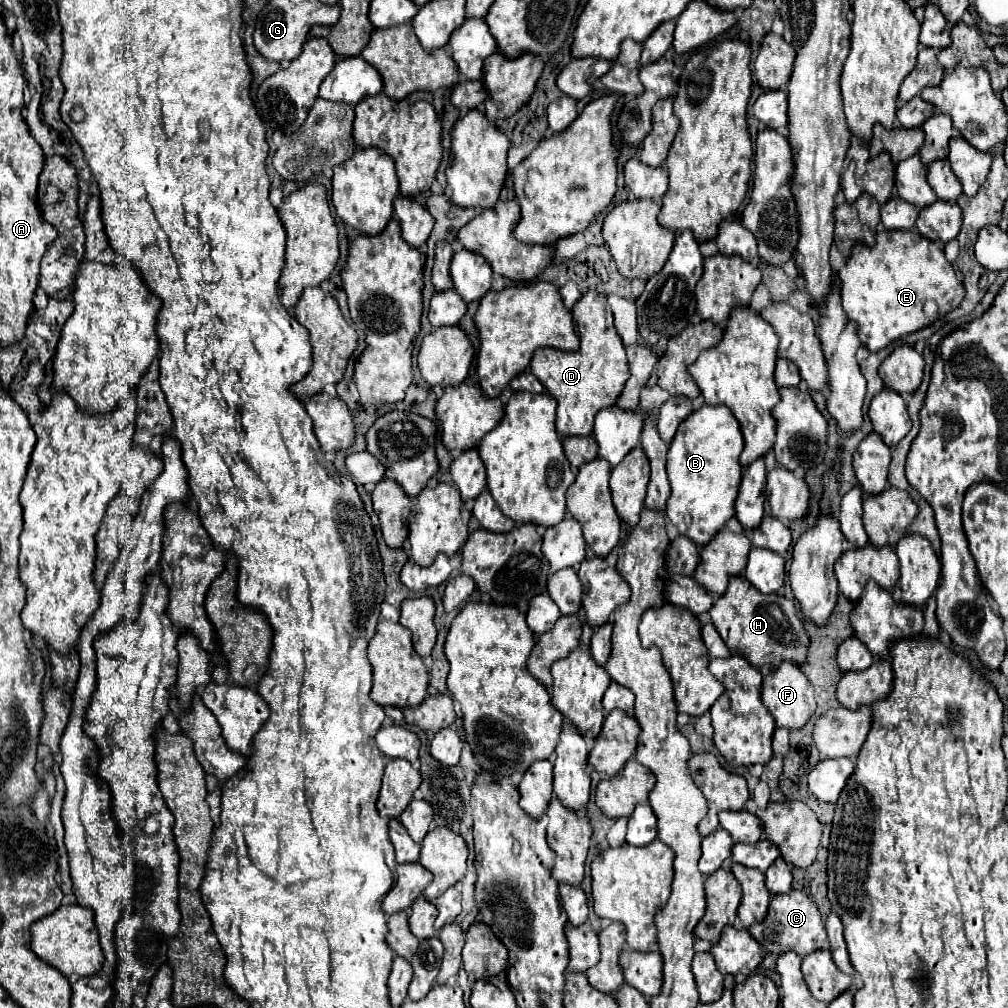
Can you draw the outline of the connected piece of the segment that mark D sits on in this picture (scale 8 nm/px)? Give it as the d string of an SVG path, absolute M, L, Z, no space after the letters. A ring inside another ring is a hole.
M586 291L572 309L574 323L580 335L580 349L574 353L558 349L538 349L532 357L530 371L546 387L546 391L558 401L556 431L564 435L564 453L572 467L580 467L598 457L598 443L592 437L594 417L602 407L610 407L620 397L624 383L630 377L626 349L614 327L612 311L598 291ZM588 435L588 437L570 437Z

